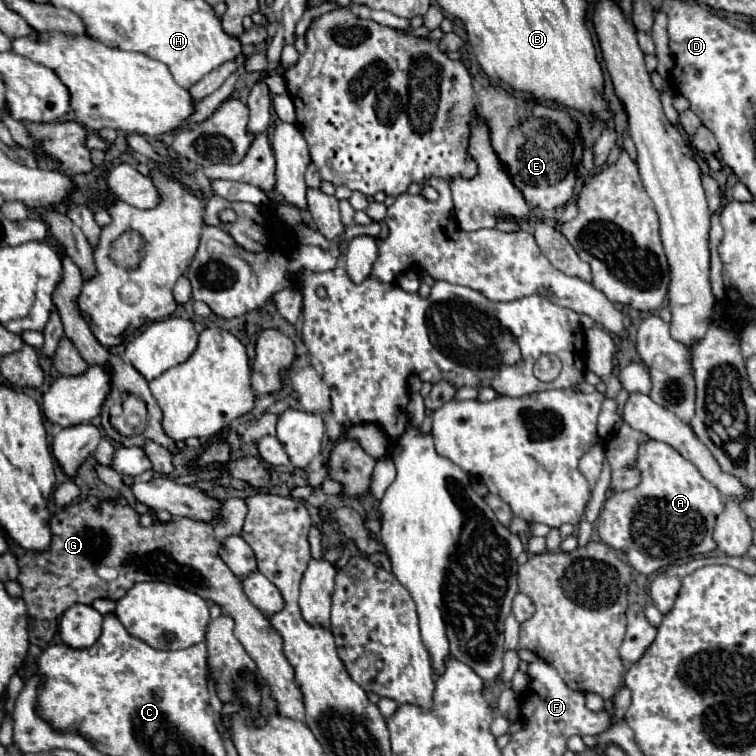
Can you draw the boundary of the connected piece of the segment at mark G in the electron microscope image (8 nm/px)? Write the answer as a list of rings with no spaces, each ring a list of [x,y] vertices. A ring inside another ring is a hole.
[[[89,496],[83,502],[67,504],[51,518],[51,548],[43,554],[27,552],[19,558],[19,578],[23,584],[23,600],[29,614],[29,642],[47,648],[53,638],[53,626],[59,616],[73,604],[89,604],[97,598],[119,600],[137,582],[159,580],[183,586],[205,600],[219,604],[225,614],[235,620],[235,636],[245,652],[257,664],[261,680],[265,680],[271,696],[277,702],[277,712],[293,720],[305,720],[301,708],[301,692],[293,684],[293,668],[281,652],[281,636],[269,628],[269,620],[249,604],[241,580],[217,556],[221,540],[229,534],[239,534],[247,508],[243,498],[225,498],[217,512],[223,522],[199,522],[191,518],[173,516],[169,522],[141,526],[139,514],[131,506],[121,506],[115,500],[101,500]],[[97,566],[111,566],[119,576],[111,582],[101,580],[95,572]]]

